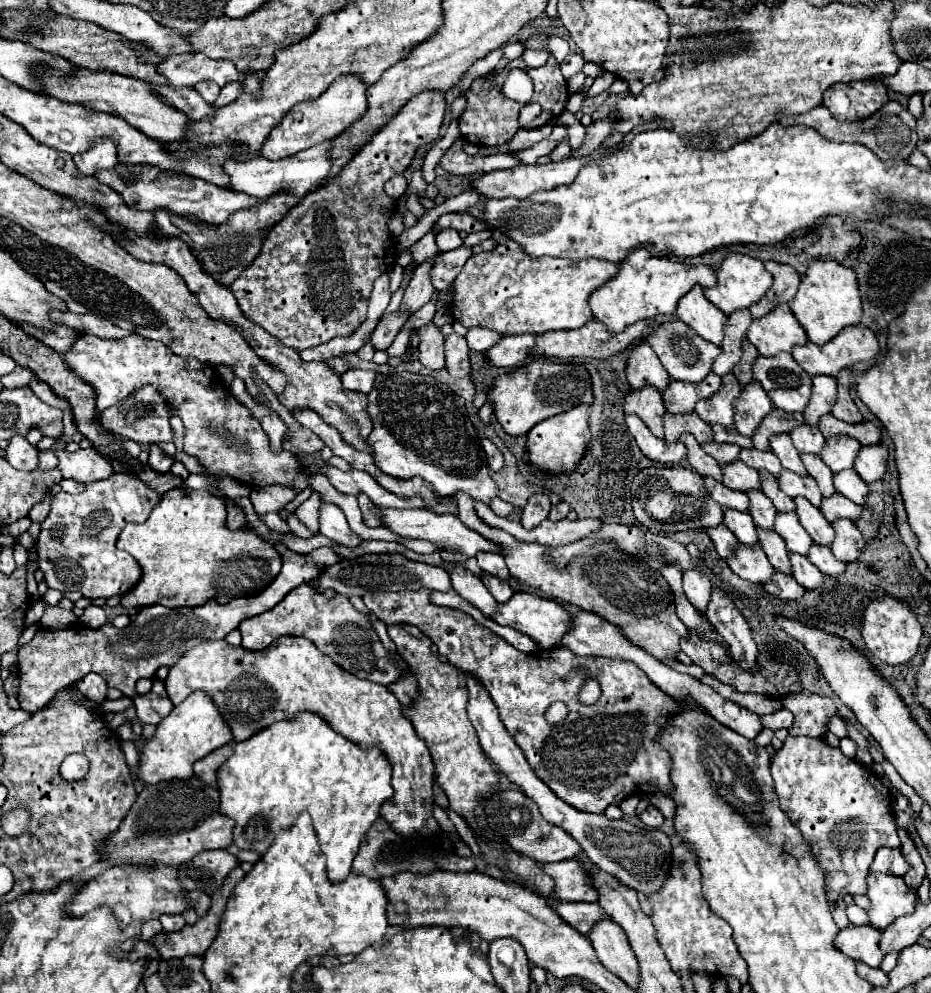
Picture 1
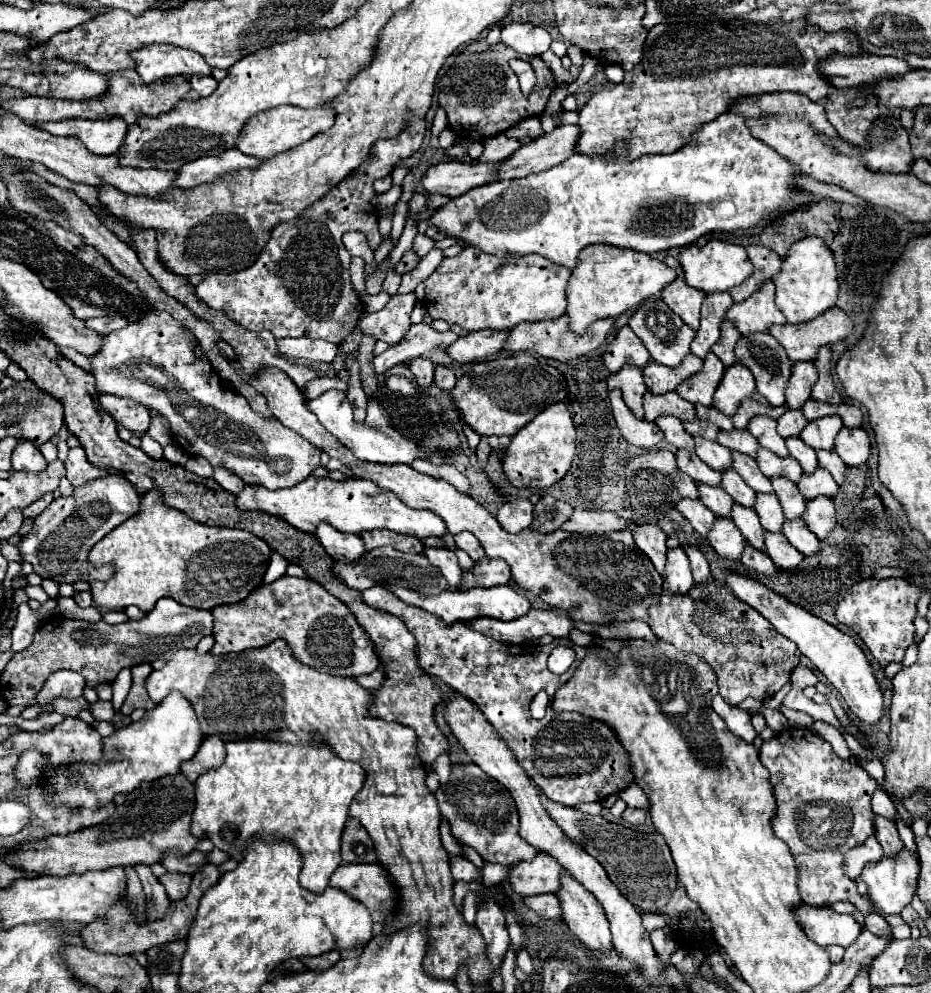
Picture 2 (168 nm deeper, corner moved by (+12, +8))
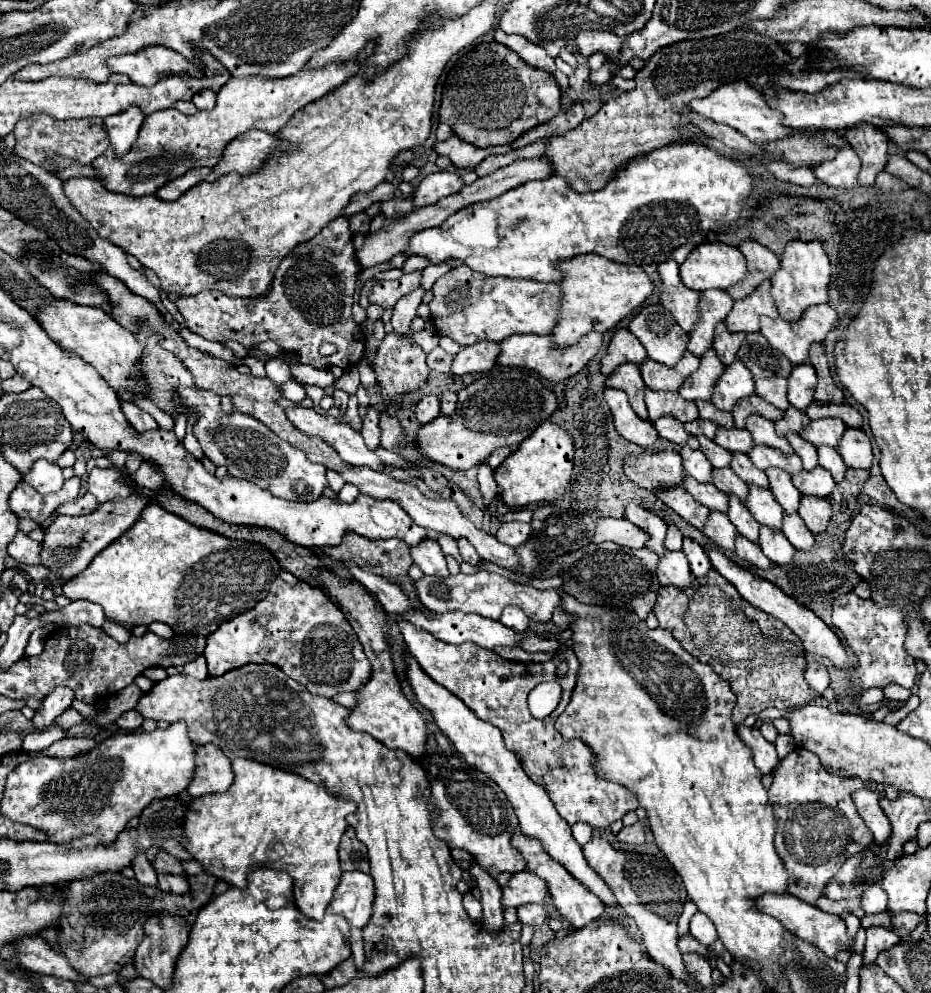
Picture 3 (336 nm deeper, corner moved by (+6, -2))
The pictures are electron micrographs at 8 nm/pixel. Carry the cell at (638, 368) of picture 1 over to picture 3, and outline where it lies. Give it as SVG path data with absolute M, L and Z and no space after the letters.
M618 330L608 346L606 356L602 358L602 366L600 372L604 376L610 376L618 366L632 362L632 364L642 364L646 360L646 350L642 348L642 344L632 336L632 332L628 330Z

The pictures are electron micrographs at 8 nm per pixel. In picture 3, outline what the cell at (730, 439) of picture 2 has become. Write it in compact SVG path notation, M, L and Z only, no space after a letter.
M720 428L716 432L714 442L722 448L726 448L728 452L742 452L742 454L750 454L750 450L754 448L754 440L750 436L750 432L746 430L738 430L738 428Z

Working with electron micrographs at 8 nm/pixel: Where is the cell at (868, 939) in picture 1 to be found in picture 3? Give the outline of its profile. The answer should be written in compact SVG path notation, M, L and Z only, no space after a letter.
M766 894L766 896L760 896L758 898L758 910L778 918L782 922L782 926L786 930L790 930L796 938L814 944L816 948L820 948L830 958L834 958L838 952L848 950L852 946L852 940L850 940L848 930L846 930L846 922L840 916L822 912L820 908L798 900L796 896L790 896L790 894L782 894L782 896L780 894Z

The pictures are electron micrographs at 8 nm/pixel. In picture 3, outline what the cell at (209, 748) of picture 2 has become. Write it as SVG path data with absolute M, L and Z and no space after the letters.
M204 744L196 748L196 776L188 786L192 798L212 792L226 792L234 780L234 772L226 754L214 746Z

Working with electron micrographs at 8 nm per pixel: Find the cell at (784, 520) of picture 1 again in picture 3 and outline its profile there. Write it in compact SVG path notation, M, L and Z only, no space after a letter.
M750 486L748 498L746 498L744 502L746 502L746 508L750 510L750 514L752 514L762 526L768 526L768 528L774 528L774 530L780 530L780 528L782 528L784 510L782 510L782 506L774 500L774 496L772 496L770 490Z

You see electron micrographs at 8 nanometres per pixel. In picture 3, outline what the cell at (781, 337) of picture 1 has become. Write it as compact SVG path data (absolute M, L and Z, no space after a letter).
M770 280L762 282L754 294L734 304L730 316L726 316L726 328L730 332L758 332L762 316L778 318L778 308L770 294Z

